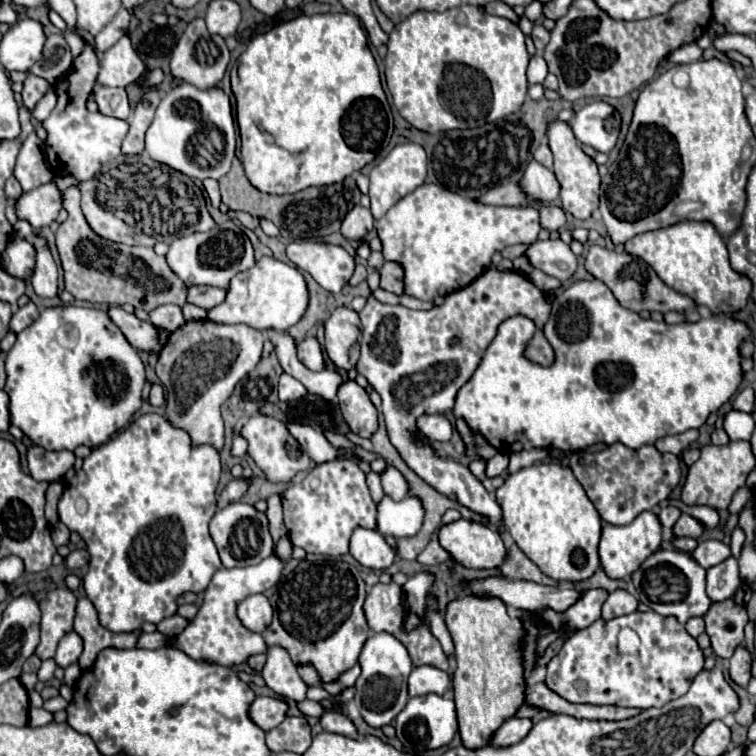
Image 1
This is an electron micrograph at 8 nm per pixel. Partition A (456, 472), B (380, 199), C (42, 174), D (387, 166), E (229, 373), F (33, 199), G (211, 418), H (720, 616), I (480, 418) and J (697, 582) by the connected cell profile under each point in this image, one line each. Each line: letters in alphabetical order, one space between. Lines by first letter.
A
B D
C
E G
F
H
I
J

